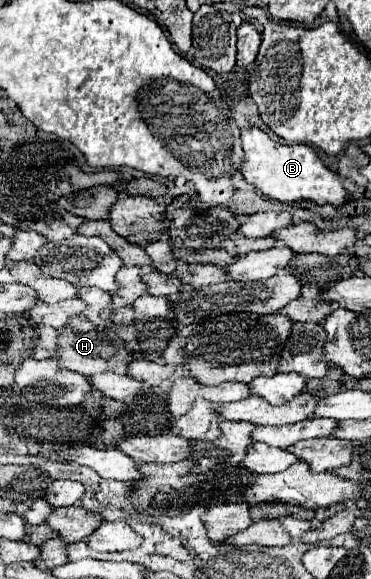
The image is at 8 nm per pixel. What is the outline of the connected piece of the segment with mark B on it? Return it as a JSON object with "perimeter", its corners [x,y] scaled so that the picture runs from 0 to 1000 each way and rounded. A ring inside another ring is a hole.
{"perimeter":[[[663,219],[647,226],[658,257],[647,299],[717,340],[760,351],[836,344],[863,354],[868,351],[922,354],[938,347],[938,330],[927,326],[922,309],[911,309],[884,288],[873,288],[873,282],[836,250],[760,250],[755,244],[739,244],[722,230],[712,230],[695,219]]]}

